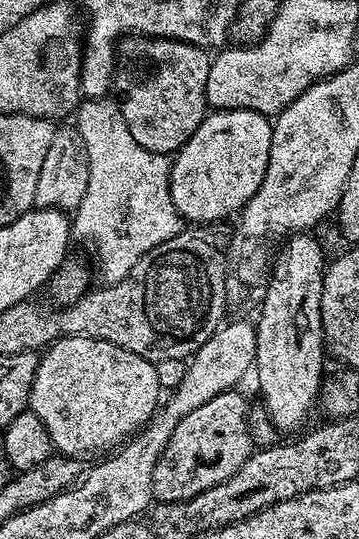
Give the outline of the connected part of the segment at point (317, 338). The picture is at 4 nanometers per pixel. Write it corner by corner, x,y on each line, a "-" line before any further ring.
294,233
282,243
285,244
282,245
281,252
278,253
277,259
275,255
271,263
267,293
259,308
261,316
255,319
257,328
255,376
257,375
257,383
261,386
261,393
265,397
264,406
274,426
278,430
300,432
301,425
308,421
313,407
315,411
318,406
323,386
321,370
325,367
325,359
327,360
327,348
321,320
321,302
325,292
327,258
325,259
325,251
313,233

